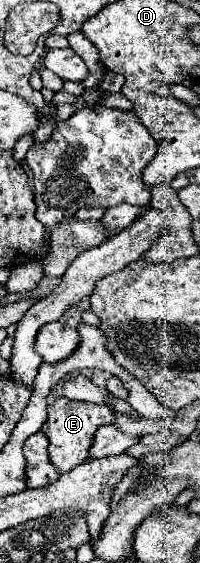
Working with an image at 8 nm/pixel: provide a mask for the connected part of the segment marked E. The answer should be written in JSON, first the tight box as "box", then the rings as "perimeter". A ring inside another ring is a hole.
{"box":[43,397,113,473],"perimeter":[[[59,397],[49,405],[49,417],[43,423],[43,433],[49,439],[49,459],[59,469],[59,473],[65,473],[75,465],[83,463],[85,459],[89,459],[87,449],[97,427],[107,423],[113,423],[113,411],[109,405],[71,401],[67,397]]]}

